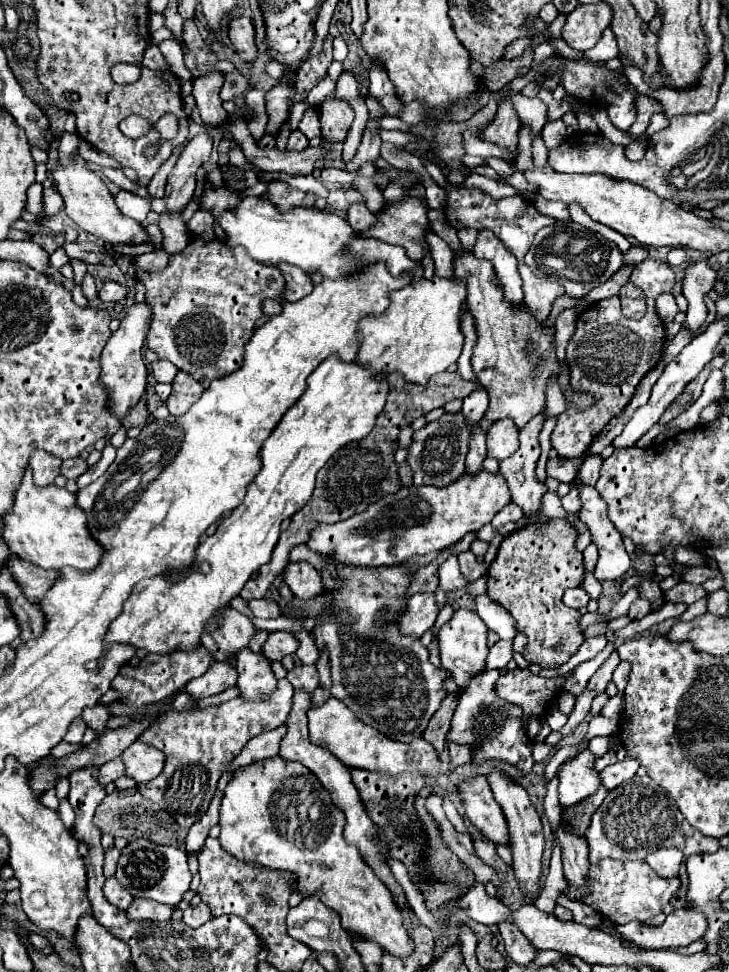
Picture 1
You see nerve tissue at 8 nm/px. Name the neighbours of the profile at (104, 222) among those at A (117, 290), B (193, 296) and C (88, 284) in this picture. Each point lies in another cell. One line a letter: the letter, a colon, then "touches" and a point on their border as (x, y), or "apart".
A: apart
B: apart
C: apart

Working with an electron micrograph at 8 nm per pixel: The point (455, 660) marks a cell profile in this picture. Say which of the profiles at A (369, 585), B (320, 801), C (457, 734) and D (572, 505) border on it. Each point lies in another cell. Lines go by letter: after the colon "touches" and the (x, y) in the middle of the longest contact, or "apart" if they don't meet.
A: touches (447, 669)
B: apart
C: touches (473, 677)
D: apart

